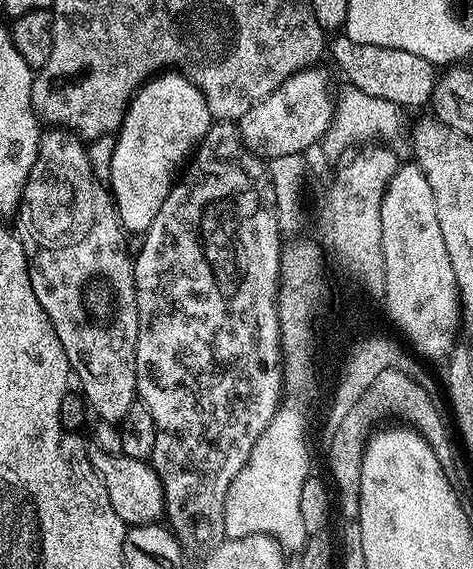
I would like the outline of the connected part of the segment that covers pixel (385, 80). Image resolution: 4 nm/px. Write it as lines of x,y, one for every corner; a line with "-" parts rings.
345,33
336,34
329,43
329,55
345,75
347,83
363,93
381,97
397,107
419,107
432,100
437,82
436,66
419,54
383,45
362,45
348,39

